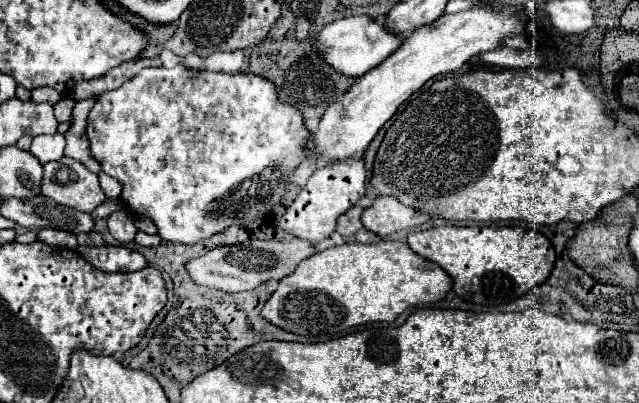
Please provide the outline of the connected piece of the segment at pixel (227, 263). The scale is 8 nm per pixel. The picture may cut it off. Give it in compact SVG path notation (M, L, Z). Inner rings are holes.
M298 238L280 240L280 242L252 240L246 244L222 246L222 248L210 250L208 254L204 254L200 258L190 260L190 264L186 268L196 284L218 288L224 292L244 292L244 290L252 290L272 278L282 280L284 276L290 276L294 272L294 268L302 260L310 258L314 252L316 252L314 244L310 244L306 240L298 240Z

